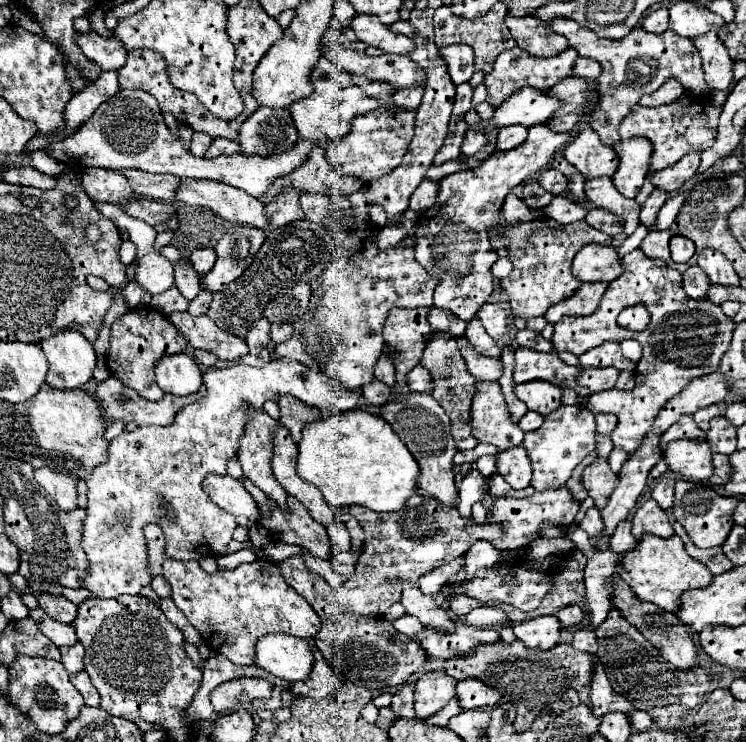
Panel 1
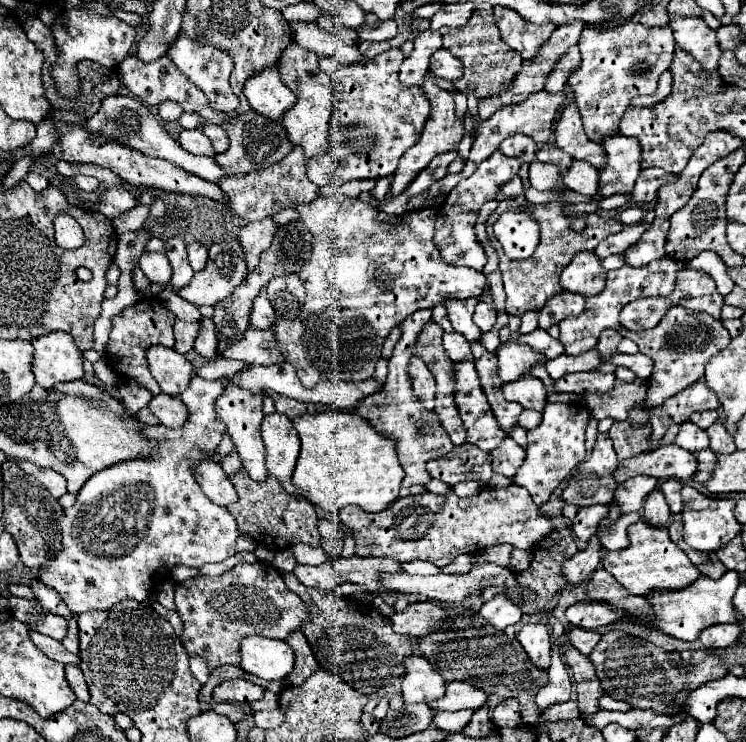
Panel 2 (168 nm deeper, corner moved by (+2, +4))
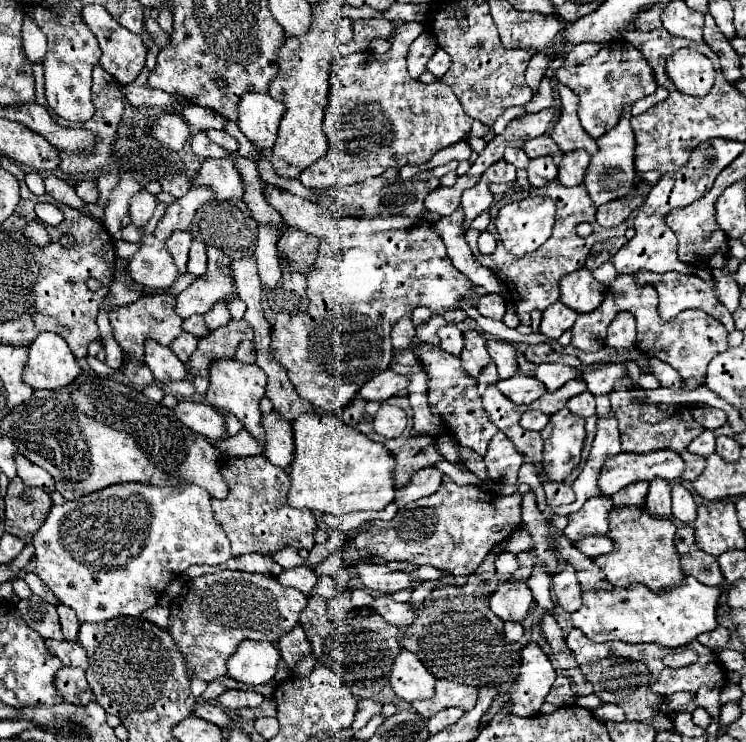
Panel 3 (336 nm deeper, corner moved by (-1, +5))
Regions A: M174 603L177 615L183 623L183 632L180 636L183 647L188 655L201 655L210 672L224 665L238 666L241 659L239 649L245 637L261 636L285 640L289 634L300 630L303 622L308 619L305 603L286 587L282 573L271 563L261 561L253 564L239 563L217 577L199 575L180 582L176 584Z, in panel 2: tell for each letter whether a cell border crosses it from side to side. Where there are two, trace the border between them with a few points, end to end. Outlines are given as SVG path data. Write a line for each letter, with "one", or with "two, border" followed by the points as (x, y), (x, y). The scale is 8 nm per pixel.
A: one

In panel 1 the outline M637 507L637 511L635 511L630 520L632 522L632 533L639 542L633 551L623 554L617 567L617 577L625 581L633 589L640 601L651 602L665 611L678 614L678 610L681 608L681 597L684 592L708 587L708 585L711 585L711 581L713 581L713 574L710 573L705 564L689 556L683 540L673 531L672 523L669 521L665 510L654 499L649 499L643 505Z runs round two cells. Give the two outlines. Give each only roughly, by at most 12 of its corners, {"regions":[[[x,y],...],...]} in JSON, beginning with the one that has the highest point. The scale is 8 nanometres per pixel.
{"regions":[[[654,499],[631,517],[632,533],[669,538],[675,535],[665,510]],[[643,535],[616,571],[640,601],[678,614],[711,585],[679,535]]]}

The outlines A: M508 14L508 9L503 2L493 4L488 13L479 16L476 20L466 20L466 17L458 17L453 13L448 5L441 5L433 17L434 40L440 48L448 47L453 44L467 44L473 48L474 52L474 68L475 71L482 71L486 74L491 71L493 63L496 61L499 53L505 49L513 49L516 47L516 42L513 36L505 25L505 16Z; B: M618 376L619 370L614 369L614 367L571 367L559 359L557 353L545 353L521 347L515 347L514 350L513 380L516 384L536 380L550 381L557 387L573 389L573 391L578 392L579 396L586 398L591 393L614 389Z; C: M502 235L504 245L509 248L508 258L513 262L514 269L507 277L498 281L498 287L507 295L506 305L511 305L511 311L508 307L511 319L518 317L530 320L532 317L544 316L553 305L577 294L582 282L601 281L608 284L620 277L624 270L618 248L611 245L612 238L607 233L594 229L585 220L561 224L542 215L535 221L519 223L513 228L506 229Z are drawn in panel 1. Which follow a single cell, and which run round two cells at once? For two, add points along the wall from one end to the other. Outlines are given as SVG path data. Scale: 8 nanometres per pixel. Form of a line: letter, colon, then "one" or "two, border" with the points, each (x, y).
A: one
B: two, border (582, 368), (577, 376), (577, 380), (591, 392)
C: two, border (610, 244), (588, 242), (574, 255), (571, 261), (571, 272), (581, 282)

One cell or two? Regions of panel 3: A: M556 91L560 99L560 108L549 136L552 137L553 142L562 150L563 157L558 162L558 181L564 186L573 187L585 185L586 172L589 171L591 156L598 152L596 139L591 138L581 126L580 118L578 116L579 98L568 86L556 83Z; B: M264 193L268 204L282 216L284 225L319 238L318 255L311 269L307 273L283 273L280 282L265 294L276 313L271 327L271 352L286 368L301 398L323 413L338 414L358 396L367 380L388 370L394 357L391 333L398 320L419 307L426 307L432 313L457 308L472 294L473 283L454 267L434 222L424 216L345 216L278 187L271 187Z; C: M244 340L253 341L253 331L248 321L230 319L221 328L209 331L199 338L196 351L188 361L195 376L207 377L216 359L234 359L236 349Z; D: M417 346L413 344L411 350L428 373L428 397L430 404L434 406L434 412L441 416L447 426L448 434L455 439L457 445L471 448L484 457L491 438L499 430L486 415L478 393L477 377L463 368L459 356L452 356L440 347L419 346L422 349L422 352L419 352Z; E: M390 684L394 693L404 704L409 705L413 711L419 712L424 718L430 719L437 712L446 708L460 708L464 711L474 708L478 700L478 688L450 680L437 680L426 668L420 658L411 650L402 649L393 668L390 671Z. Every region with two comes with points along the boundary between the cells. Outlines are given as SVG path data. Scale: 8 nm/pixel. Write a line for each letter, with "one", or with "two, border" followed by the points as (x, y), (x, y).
A: two, border (563, 153), (573, 149), (581, 149), (590, 156)
B: two, border (305, 273), (307, 308), (297, 314), (276, 313)
C: one
D: one
E: two, border (437, 680), (432, 697), (416, 700), (408, 704)

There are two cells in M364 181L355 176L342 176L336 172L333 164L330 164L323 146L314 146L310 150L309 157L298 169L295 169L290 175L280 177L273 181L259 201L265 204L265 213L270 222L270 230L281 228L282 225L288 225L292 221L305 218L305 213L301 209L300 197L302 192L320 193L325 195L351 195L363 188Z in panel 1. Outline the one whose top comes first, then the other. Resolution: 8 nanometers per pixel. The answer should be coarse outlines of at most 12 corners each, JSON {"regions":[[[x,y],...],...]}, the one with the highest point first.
{"regions":[[[323,146],[290,175],[273,181],[259,201],[268,204],[285,188],[351,195],[364,181],[342,176]],[[285,188],[264,208],[270,230],[305,218],[302,192]]]}

